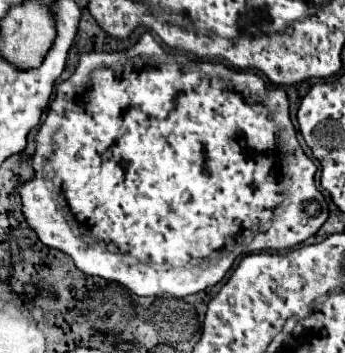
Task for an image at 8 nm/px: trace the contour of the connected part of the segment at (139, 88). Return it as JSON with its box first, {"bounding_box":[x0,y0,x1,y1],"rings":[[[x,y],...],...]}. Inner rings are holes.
{"bounding_box":[19,31,329,299],"rings":[[[145,31],[139,37],[139,41],[125,51],[113,51],[113,53],[93,51],[93,53],[81,55],[79,63],[77,63],[77,71],[67,81],[57,85],[55,99],[49,105],[49,109],[45,113],[45,121],[37,131],[33,169],[35,169],[35,177],[19,187],[19,195],[21,195],[21,211],[25,215],[25,221],[37,233],[41,243],[69,255],[75,261],[77,269],[83,271],[85,275],[103,277],[105,281],[115,281],[139,297],[171,295],[171,297],[183,299],[187,295],[199,293],[211,285],[217,285],[225,277],[225,273],[231,269],[233,261],[239,255],[255,253],[255,251],[263,251],[263,249],[275,249],[275,251],[291,249],[291,247],[303,243],[305,239],[313,237],[329,217],[329,205],[327,205],[323,193],[317,191],[317,187],[315,187],[317,167],[303,153],[303,149],[297,141],[295,127],[289,117],[287,93],[281,87],[269,87],[257,73],[235,71],[219,61],[193,61],[183,53],[165,51],[165,49],[161,49],[161,45],[153,39],[153,35],[149,31]],[[47,181],[51,181],[55,185],[55,191],[61,193],[61,197],[67,203],[67,209],[63,209],[53,199],[53,191]],[[239,237],[245,241],[251,241],[251,243],[237,244],[235,247]],[[205,245],[207,245],[205,251],[210,253],[208,260],[200,260],[200,258],[197,259],[196,256],[190,255],[190,253],[196,253],[197,248],[203,248]]]}

